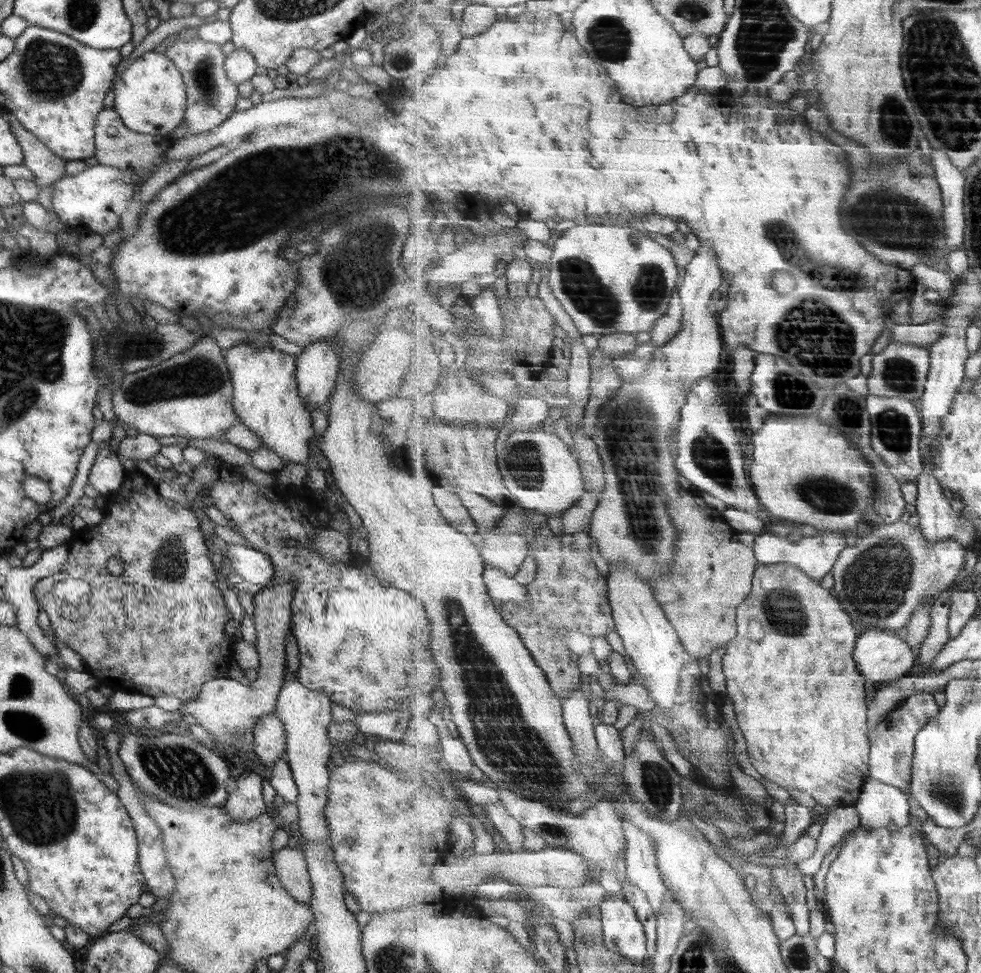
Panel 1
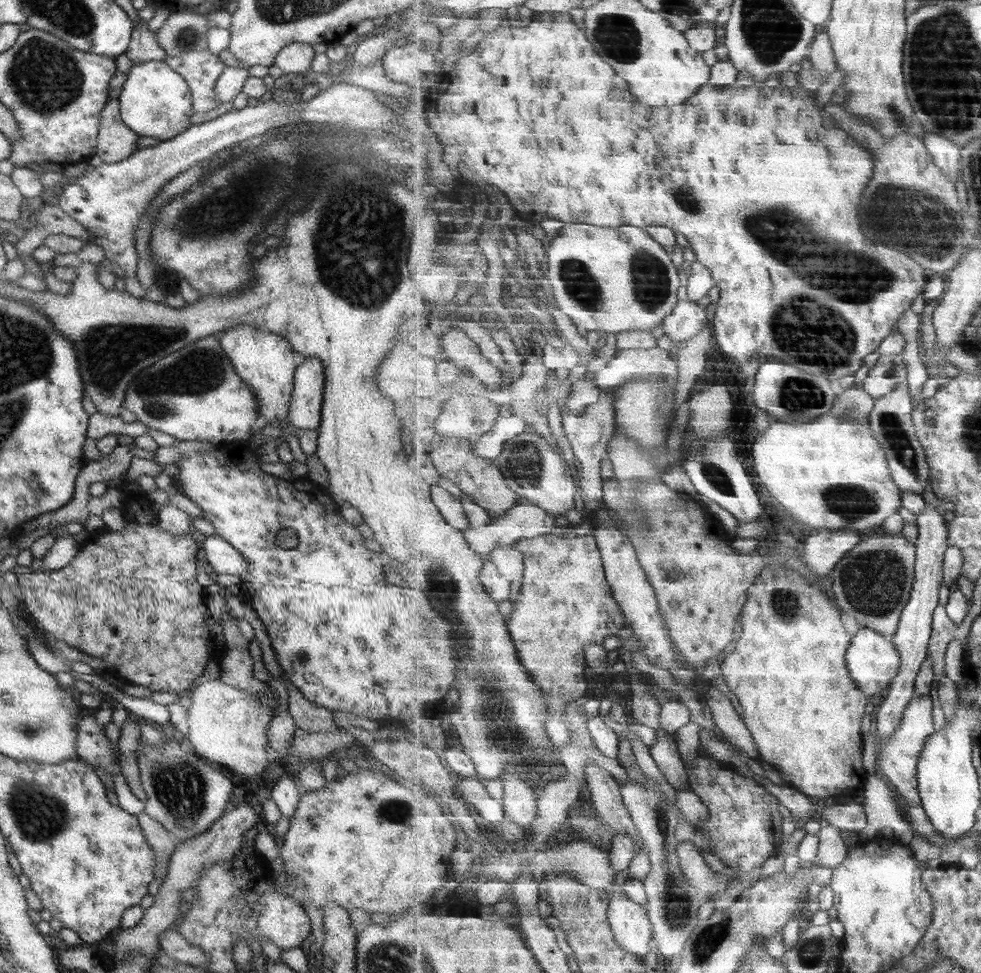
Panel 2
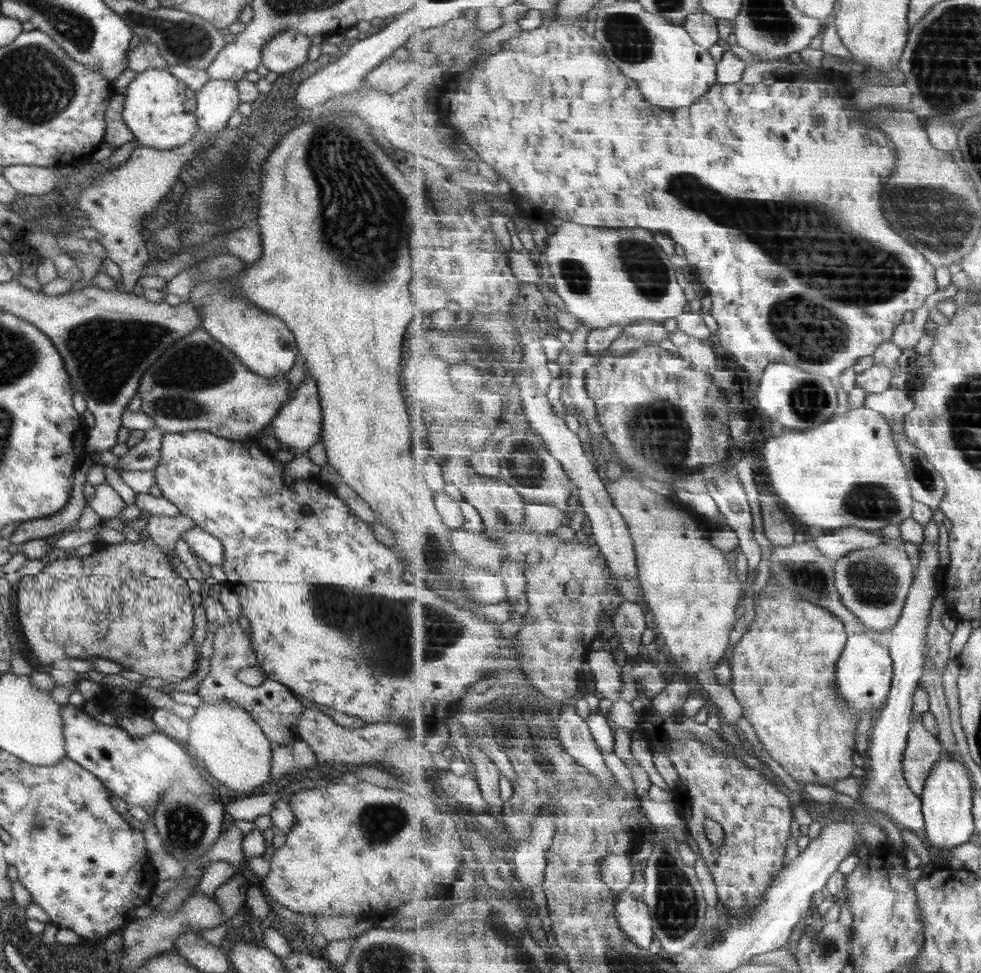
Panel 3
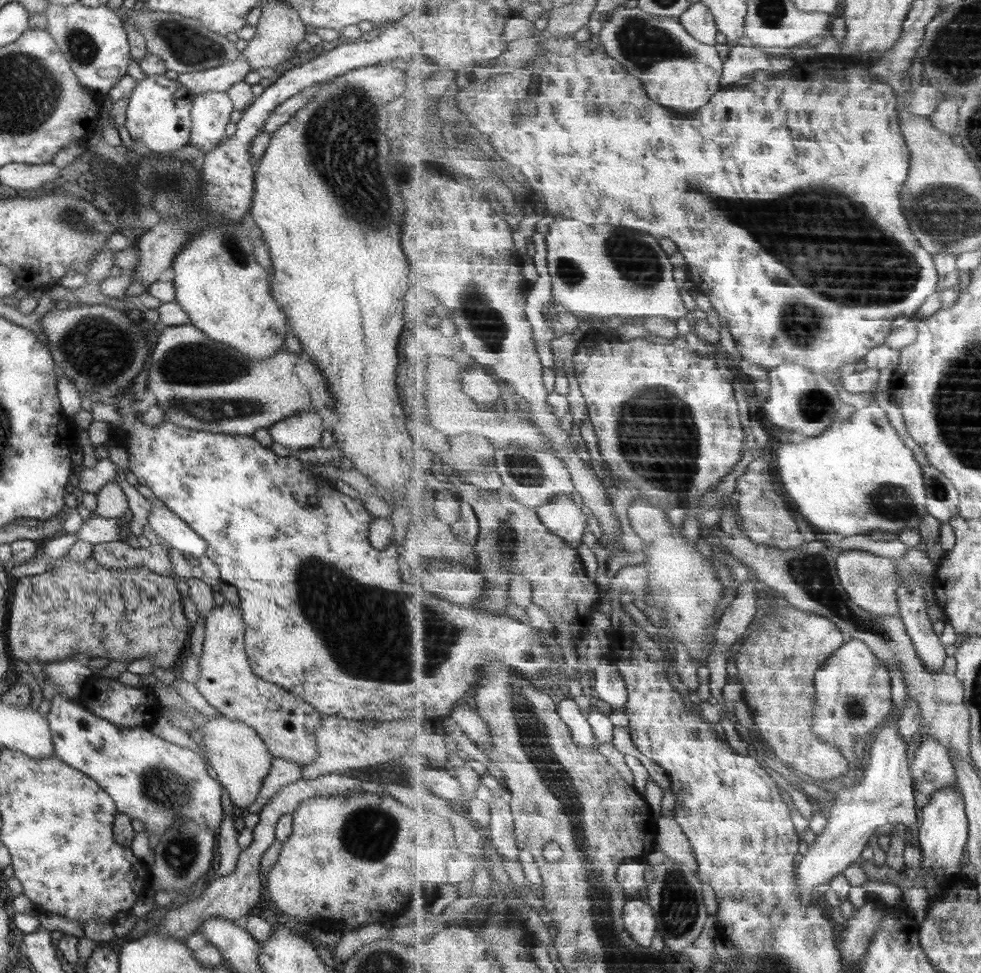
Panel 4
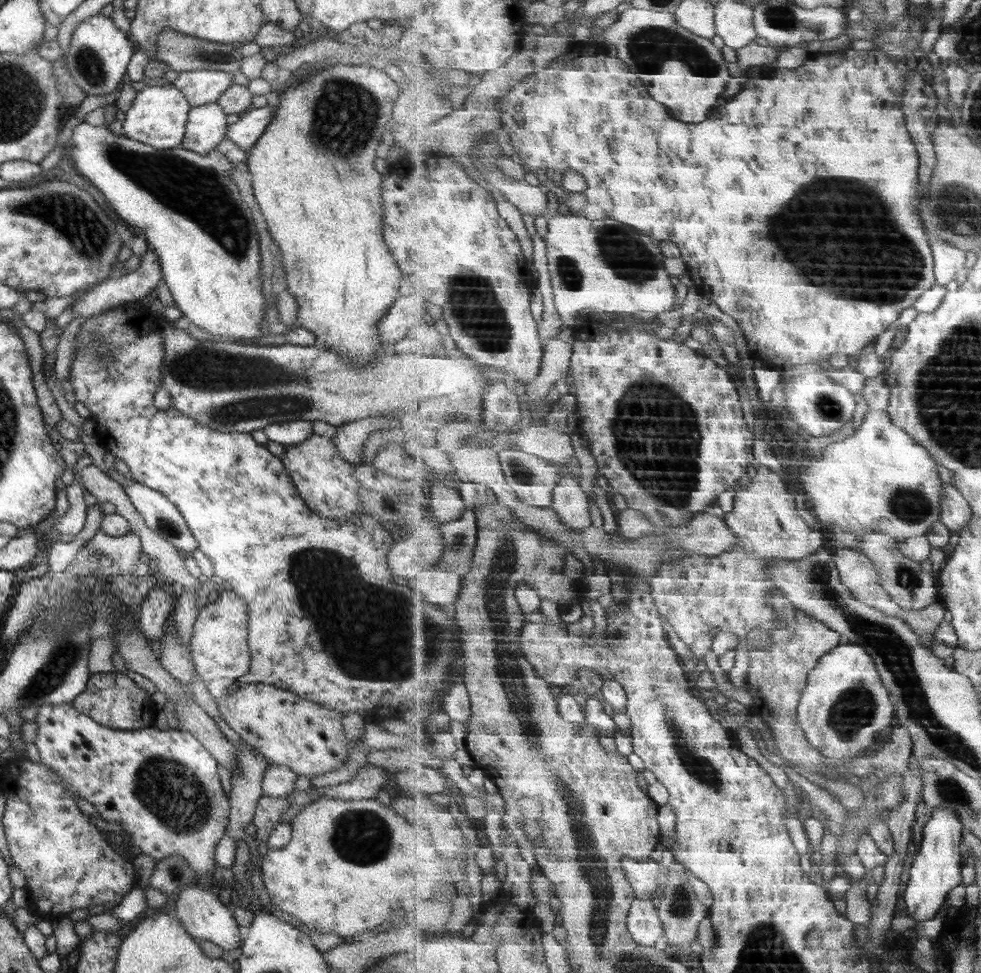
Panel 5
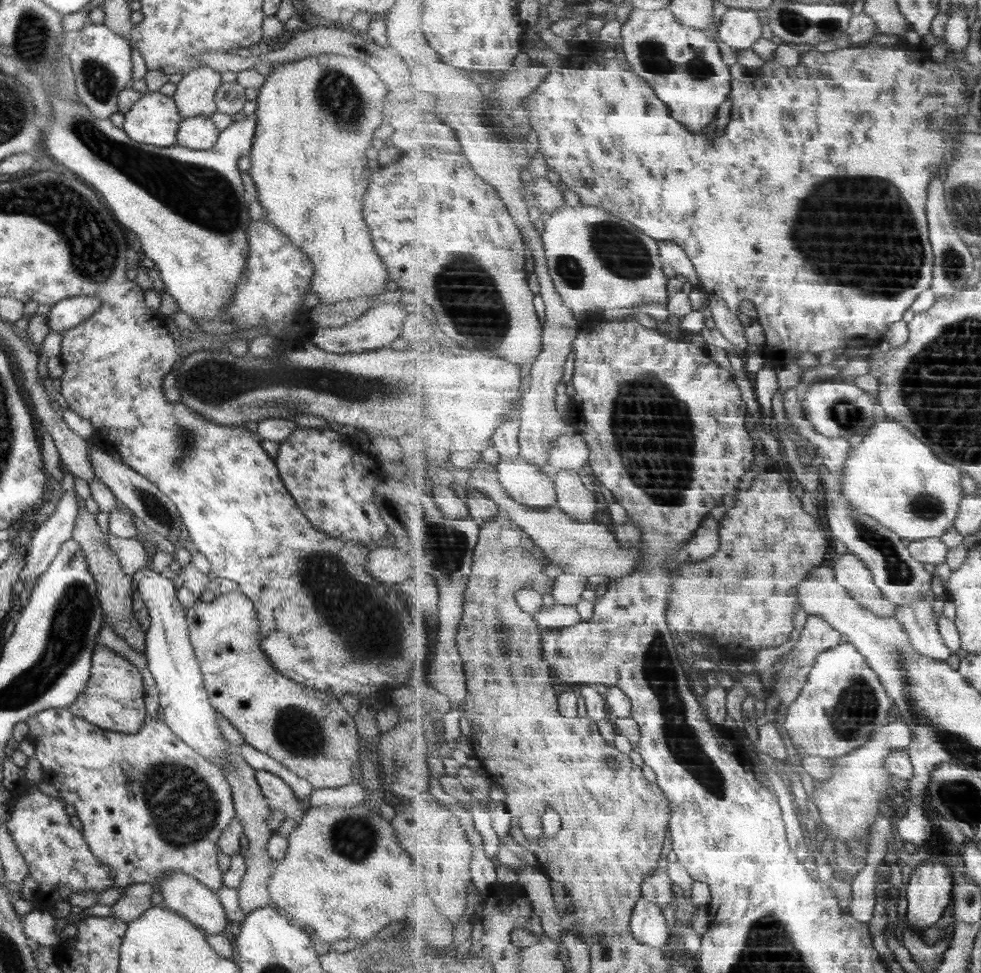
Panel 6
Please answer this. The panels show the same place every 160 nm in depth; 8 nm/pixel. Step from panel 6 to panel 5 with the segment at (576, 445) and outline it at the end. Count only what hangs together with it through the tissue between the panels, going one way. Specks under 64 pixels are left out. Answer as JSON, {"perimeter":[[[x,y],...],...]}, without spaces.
{"perimeter":[[[543,424],[525,426],[515,436],[523,452],[543,458],[557,467],[567,466],[575,454],[570,434],[561,434]]]}

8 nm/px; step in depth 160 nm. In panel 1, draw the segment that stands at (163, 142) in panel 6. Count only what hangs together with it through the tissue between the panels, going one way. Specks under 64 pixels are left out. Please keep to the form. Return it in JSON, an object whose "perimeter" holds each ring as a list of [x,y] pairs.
{"perimeter":[[[146,51],[133,61],[113,84],[115,112],[125,128],[137,134],[169,137],[175,126],[184,121],[185,86],[181,73],[162,53]]]}

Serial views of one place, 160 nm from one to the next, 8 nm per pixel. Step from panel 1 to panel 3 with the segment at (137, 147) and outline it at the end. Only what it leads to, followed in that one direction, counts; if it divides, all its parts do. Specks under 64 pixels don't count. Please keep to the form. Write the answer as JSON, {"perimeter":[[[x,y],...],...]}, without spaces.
{"perimeter":[[[117,93],[112,96],[104,112],[103,143],[110,144],[114,149],[134,139],[132,132],[125,126],[122,119],[123,105],[124,95]]]}

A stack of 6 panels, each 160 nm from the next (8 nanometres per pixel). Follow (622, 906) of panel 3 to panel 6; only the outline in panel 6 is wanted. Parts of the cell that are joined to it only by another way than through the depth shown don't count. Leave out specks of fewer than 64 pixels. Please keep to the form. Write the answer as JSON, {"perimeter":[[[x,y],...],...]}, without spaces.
{"perimeter":[[[645,897],[636,903],[630,928],[634,938],[646,946],[663,950],[673,943],[672,930],[669,934],[661,907]]]}

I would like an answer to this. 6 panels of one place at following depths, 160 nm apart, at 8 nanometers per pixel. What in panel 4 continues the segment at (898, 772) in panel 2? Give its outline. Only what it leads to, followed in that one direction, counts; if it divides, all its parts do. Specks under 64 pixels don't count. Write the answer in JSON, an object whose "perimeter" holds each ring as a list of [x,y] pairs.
{"perimeter":[[[923,735],[910,765],[920,797],[927,800],[944,788],[958,785],[950,751],[934,736]]]}

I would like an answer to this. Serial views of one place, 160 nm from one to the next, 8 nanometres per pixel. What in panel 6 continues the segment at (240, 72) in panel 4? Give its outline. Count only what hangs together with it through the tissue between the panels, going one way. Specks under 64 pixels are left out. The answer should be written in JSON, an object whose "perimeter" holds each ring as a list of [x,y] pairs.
{"perimeter":[[[199,66],[187,71],[175,84],[174,100],[181,119],[192,116],[211,116],[216,111],[213,96],[221,85],[219,73],[212,68]]]}

